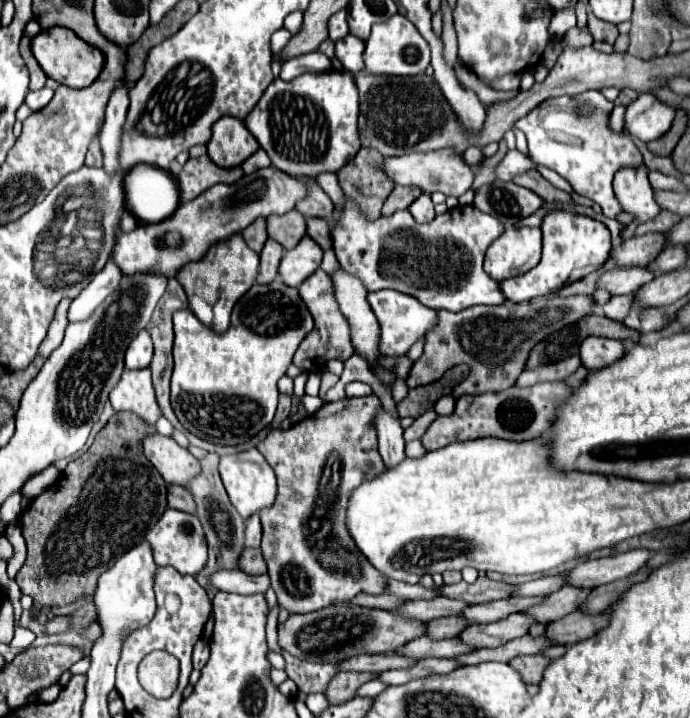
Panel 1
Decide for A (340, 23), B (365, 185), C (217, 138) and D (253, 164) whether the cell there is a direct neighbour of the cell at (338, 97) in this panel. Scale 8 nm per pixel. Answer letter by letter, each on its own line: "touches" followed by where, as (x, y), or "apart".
A: apart
B: touches (349, 161)
C: touches (251, 132)
D: touches (267, 154)

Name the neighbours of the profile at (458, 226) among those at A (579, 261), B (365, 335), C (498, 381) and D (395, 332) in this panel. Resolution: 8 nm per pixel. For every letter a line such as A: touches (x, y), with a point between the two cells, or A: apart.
A: touches (502, 292)
B: touches (356, 276)
C: touches (470, 307)
D: touches (405, 293)

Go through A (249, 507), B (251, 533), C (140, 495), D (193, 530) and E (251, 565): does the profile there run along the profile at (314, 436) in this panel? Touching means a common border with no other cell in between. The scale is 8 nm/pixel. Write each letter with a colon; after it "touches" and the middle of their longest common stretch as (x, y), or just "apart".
A: touches (275, 477)
B: touches (262, 529)
C: apart
D: apart
E: touches (264, 559)

